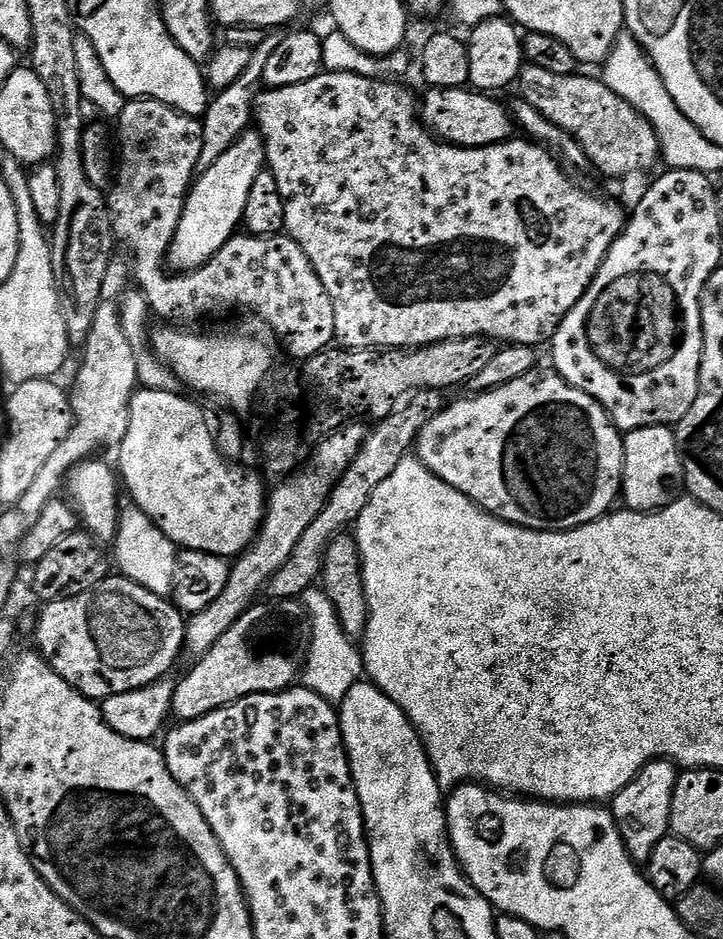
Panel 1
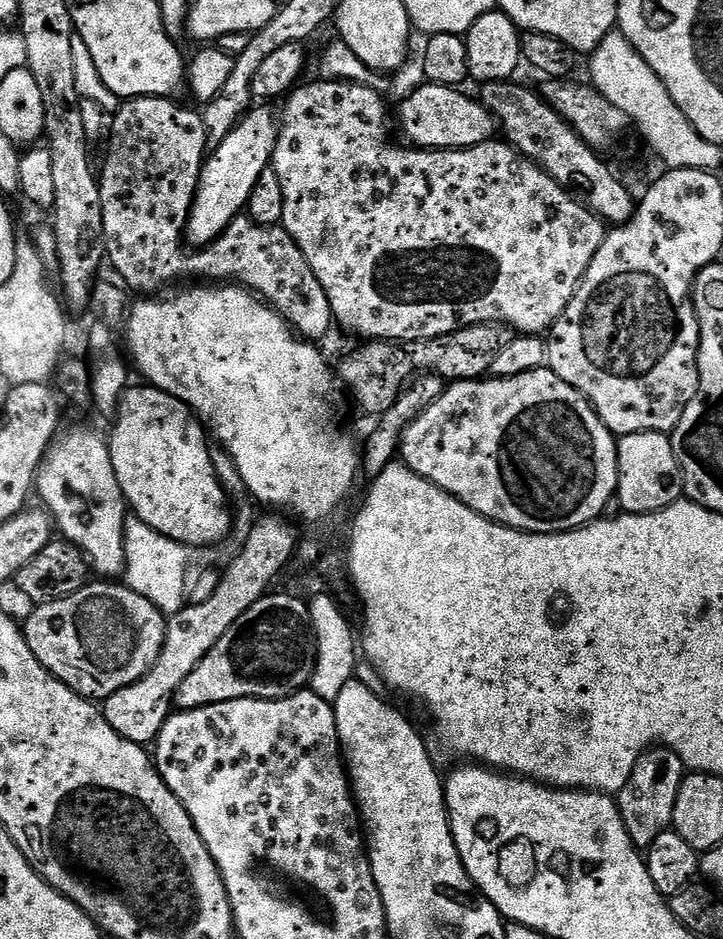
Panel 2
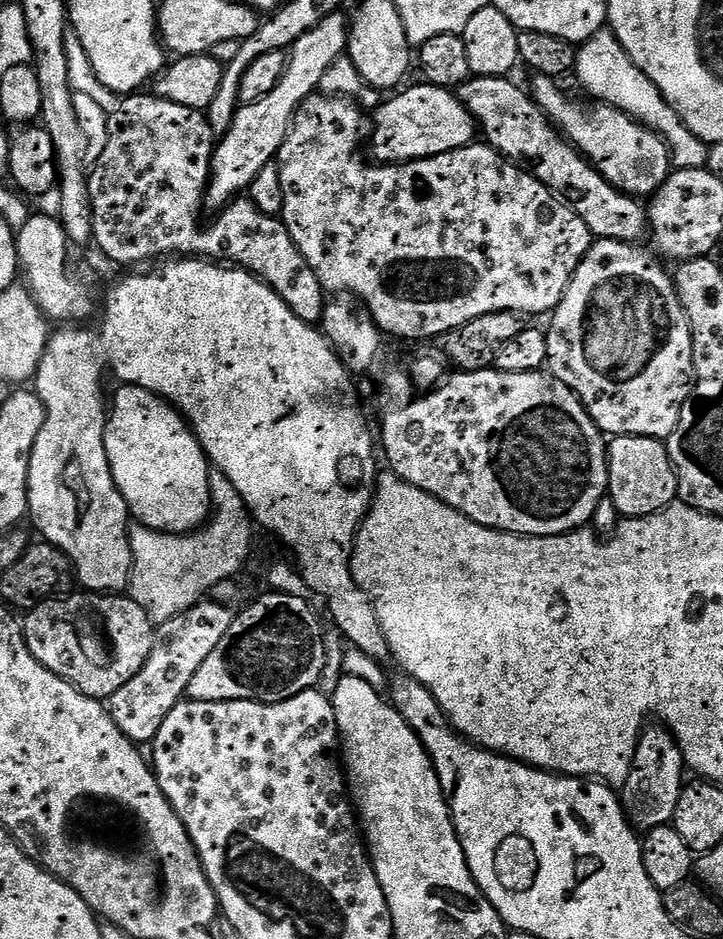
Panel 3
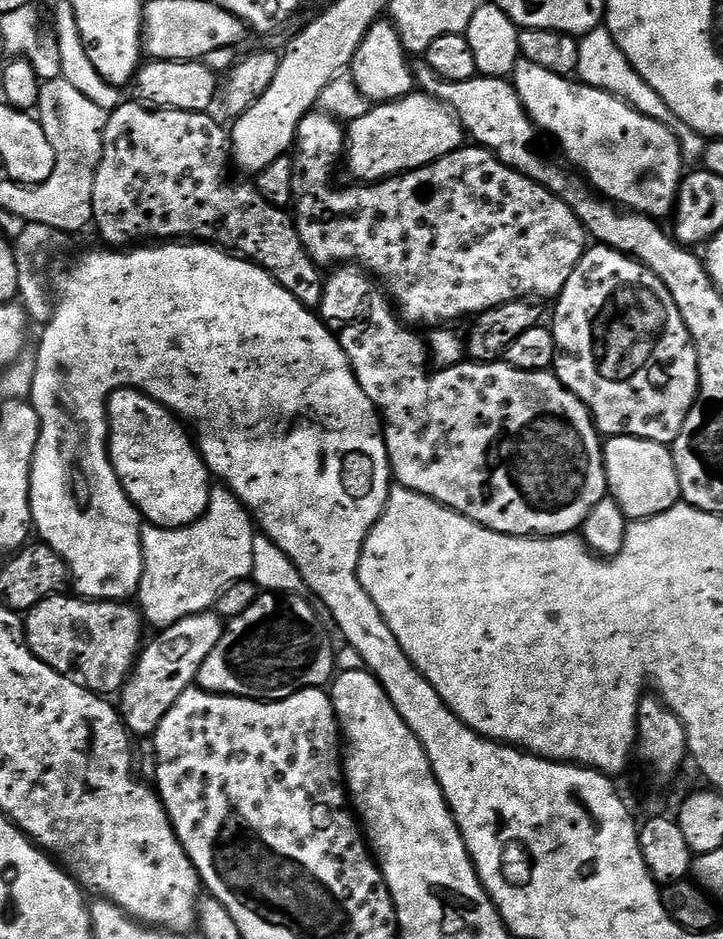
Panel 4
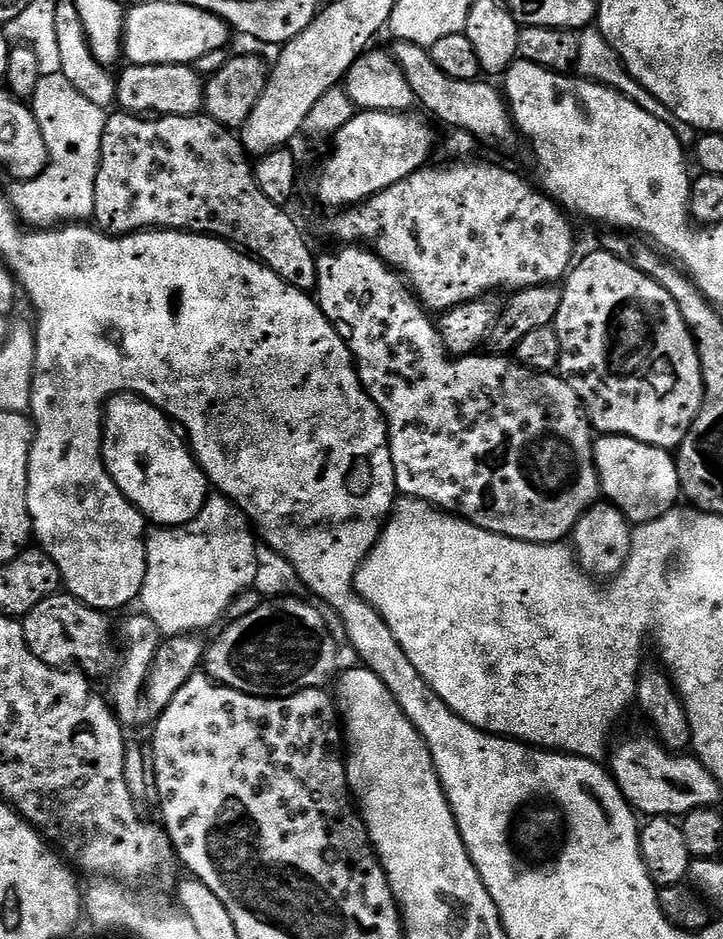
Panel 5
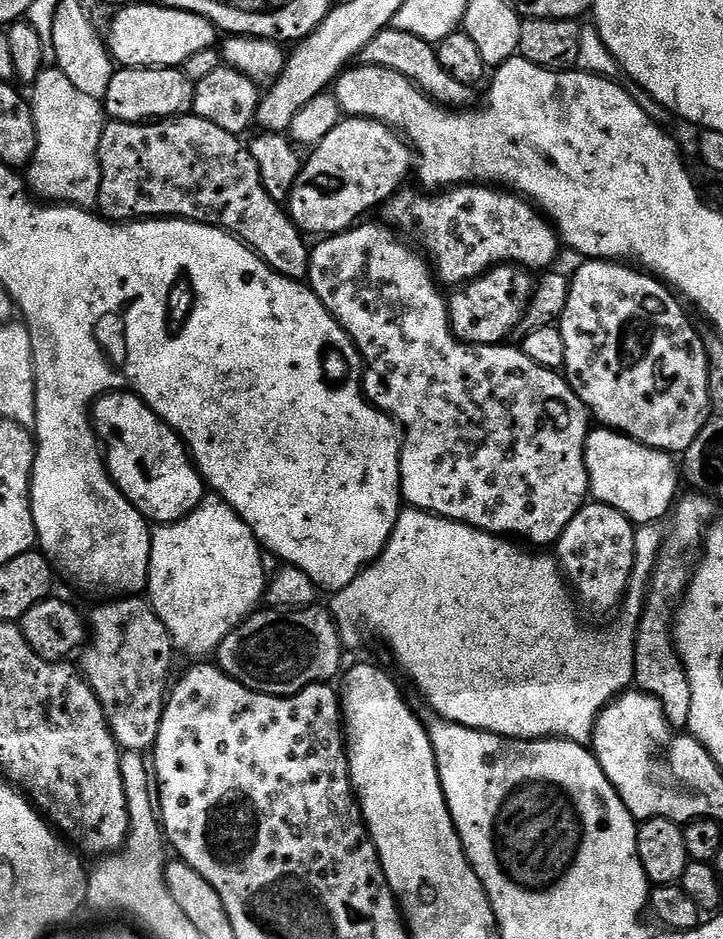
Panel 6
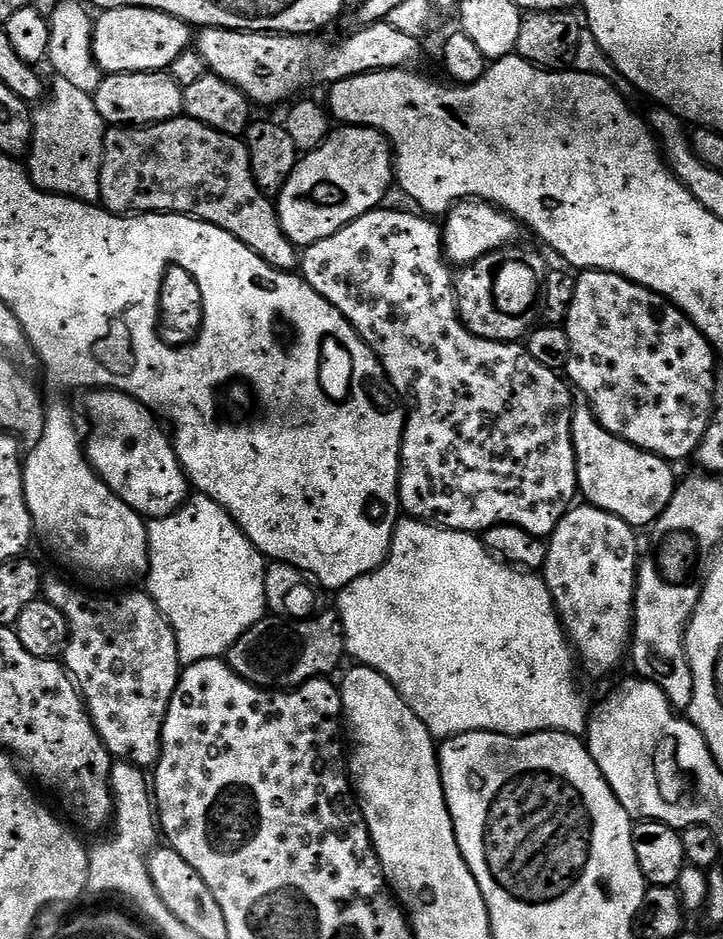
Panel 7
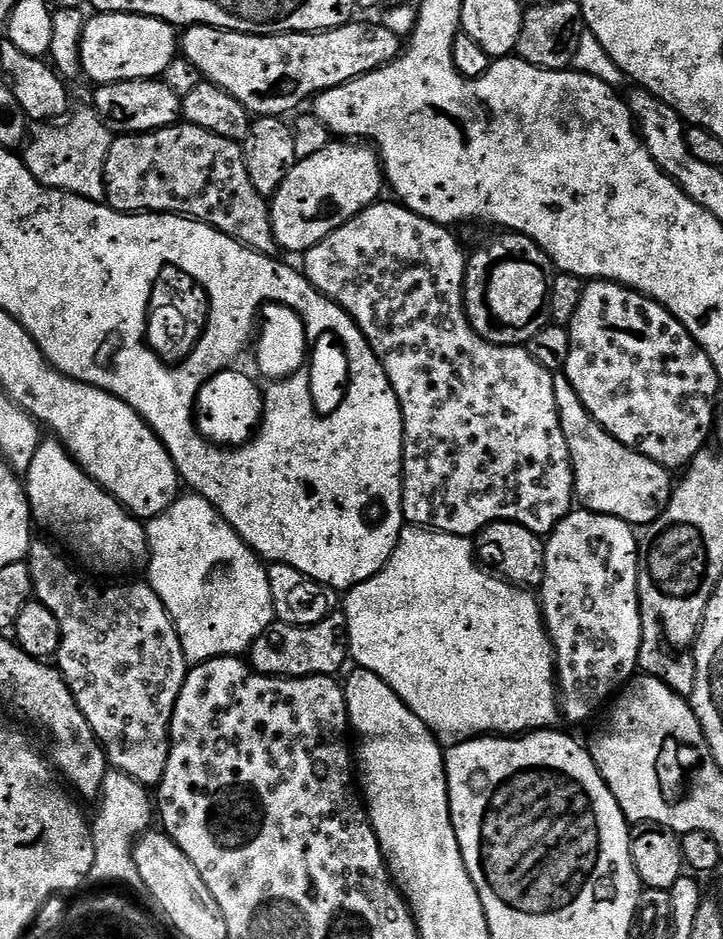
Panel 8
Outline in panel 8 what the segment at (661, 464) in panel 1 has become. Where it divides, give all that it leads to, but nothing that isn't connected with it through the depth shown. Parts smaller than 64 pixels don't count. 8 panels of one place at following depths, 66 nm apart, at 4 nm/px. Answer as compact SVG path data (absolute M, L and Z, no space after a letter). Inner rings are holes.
M553 375L552 381L564 433L568 438L575 499L579 503L581 500L587 511L601 512L604 516L613 516L633 526L653 524L664 513L672 497L673 473L615 440L590 415L567 376Z

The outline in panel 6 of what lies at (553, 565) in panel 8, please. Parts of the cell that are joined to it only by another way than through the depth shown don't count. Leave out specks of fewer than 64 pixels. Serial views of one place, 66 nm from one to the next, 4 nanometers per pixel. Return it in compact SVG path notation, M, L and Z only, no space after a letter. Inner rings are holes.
M585 503L578 514L570 518L566 530L562 530L559 540L555 541L555 548L560 571L585 613L604 616L621 607L636 557L636 528L631 520L605 504Z

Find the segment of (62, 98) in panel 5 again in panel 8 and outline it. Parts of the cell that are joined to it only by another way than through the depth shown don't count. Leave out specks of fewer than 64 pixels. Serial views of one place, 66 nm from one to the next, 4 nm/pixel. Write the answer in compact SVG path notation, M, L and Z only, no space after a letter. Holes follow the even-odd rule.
M85 106L75 112L76 109L63 122L48 122L37 127L40 129L31 133L22 159L39 184L100 202L104 200L106 154L114 134L104 125L102 118L98 118L95 108Z

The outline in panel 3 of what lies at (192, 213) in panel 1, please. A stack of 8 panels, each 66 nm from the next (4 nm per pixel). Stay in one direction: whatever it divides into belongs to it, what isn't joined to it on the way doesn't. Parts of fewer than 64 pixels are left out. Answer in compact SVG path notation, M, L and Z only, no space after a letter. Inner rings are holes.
M337 14L318 22L318 26L314 26L314 30L302 34L302 38L298 38L298 42L292 45L288 57L288 69L282 74L282 82L278 82L278 86L274 86L274 90L270 90L270 94L266 94L266 98L253 104L243 105L238 109L230 130L225 136L219 137L216 151L212 154L212 174L206 193L206 204L209 209L223 210L227 208L243 193L240 192L243 188L244 191L251 189L254 178L258 174L258 170L262 170L262 166L273 163L279 157L284 139L292 128L292 115L296 113L298 106L307 96L313 95L319 89L322 74L330 69L336 59L345 55L349 31L350 20L349 17L344 17L344 14Z

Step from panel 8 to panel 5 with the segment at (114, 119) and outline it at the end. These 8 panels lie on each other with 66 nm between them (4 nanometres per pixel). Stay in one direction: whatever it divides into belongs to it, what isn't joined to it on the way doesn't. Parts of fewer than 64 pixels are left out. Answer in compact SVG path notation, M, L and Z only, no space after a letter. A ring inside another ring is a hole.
M133 64L125 69L115 77L115 103L123 111L156 116L199 116L204 112L206 80L195 67L186 64Z

